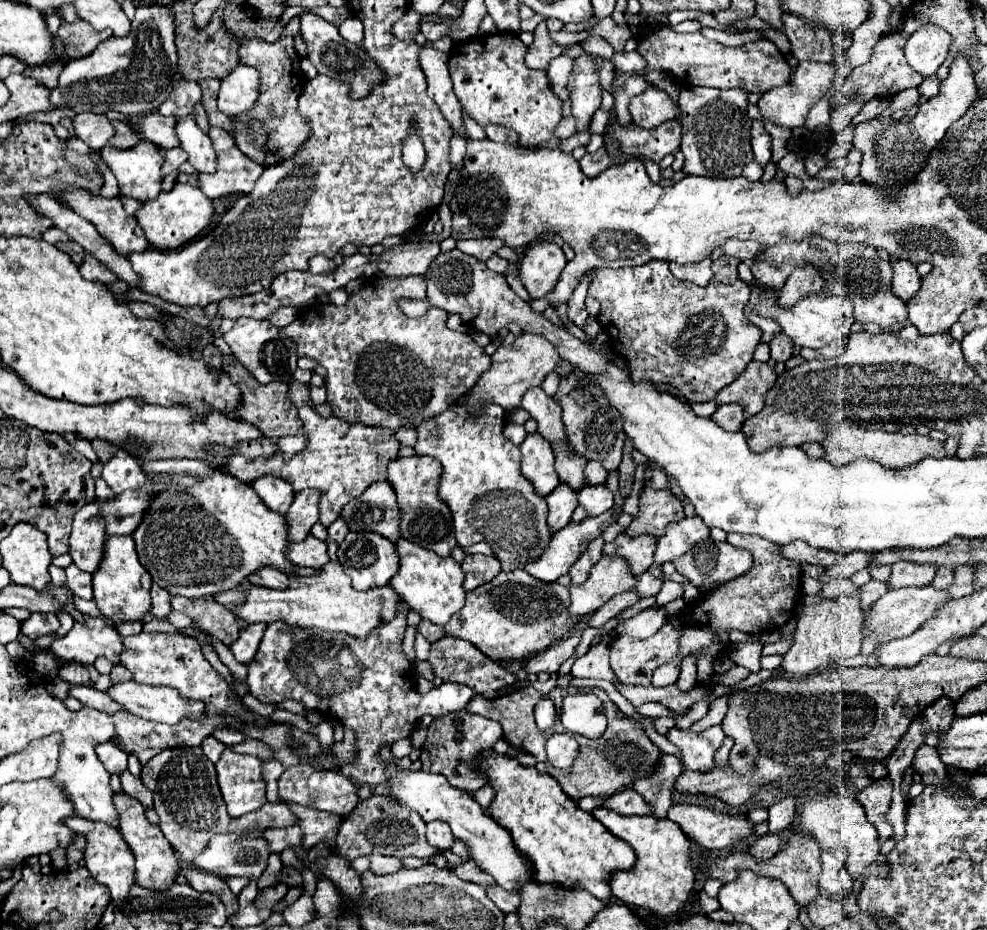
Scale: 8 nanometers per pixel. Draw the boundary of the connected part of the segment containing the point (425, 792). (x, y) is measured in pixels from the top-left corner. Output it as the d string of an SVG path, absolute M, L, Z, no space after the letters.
M390 744L382 746L378 750L378 758L384 762L384 770L386 770L386 782L390 786L390 798L394 798L398 804L416 810L426 822L432 820L444 820L450 824L454 838L464 840L470 846L472 852L472 860L478 862L478 866L492 874L494 880L506 888L506 890L520 890L524 884L532 882L532 870L528 860L516 852L510 832L506 832L506 828L502 828L492 816L486 816L484 810L474 802L474 798L458 788L452 788L448 784L448 780L444 776L432 774L432 772L424 772L424 770L406 770L400 768L396 764L396 758L390 750Z

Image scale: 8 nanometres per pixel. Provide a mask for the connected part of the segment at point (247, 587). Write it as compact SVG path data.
M328 562L320 568L316 576L300 578L290 576L290 584L284 590L262 588L248 582L242 582L244 588L244 602L234 604L230 610L236 618L246 620L250 624L264 622L270 624L274 620L284 620L292 626L302 628L318 628L318 630L336 630L346 632L358 638L364 638L372 628L376 628L382 620L390 620L396 612L398 594L390 586L372 588L366 592L358 592L350 586L348 576L342 572L340 564Z

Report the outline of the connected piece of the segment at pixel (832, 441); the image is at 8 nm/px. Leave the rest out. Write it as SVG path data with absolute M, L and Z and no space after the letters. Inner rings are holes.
M838 426L834 428L828 438L822 442L824 450L826 450L826 458L834 464L834 460L838 460L838 456L842 456L842 452L846 452L846 462L852 464L858 458L870 458L876 460L878 464L882 464L884 468L910 468L910 464L918 464L918 460L924 458L944 458L946 450L942 446L942 442L932 440L930 436L920 436L920 434L910 434L910 436L902 436L898 432L882 432L882 430L862 430L862 428L854 428L854 426Z

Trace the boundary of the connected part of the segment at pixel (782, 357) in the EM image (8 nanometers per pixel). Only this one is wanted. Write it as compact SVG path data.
M778 334L774 340L770 340L770 350L772 350L772 360L786 362L792 356L794 342L792 340L786 340L786 336Z

